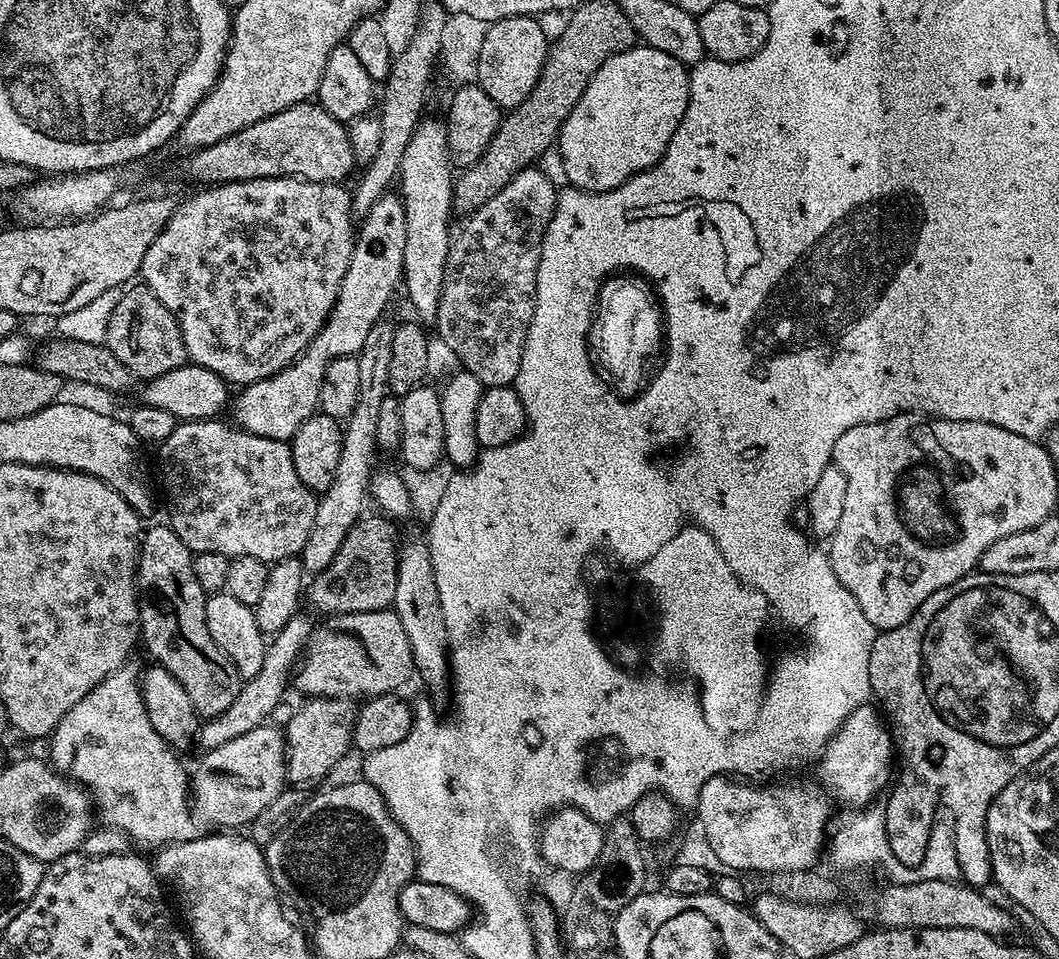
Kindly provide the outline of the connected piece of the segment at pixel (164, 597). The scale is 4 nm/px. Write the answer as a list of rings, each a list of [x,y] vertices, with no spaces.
[[[167,523],[156,524],[145,531],[140,538],[140,554],[136,557],[136,591],[140,606],[140,634],[142,644],[148,647],[155,663],[161,668],[170,670],[178,682],[182,682],[182,690],[190,694],[190,702],[194,702],[196,715],[201,718],[220,716],[229,710],[238,698],[242,681],[240,671],[230,662],[230,658],[210,638],[210,629],[206,627],[206,594],[202,586],[198,586],[198,578],[194,578],[192,565],[193,553],[179,540],[178,534]]]

